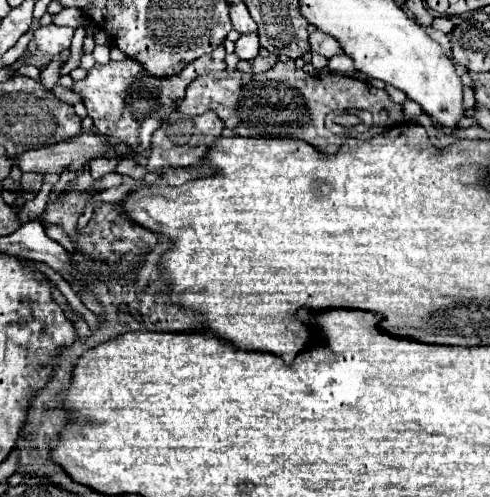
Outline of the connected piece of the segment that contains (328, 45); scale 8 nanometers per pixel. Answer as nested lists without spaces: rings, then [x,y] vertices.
[[[322,31],[310,33],[308,43],[310,43],[310,53],[324,55],[326,59],[330,59],[330,57],[342,53],[342,49],[340,49],[340,45],[336,43],[336,39],[332,39],[330,35],[326,35],[326,33],[322,33]]]

